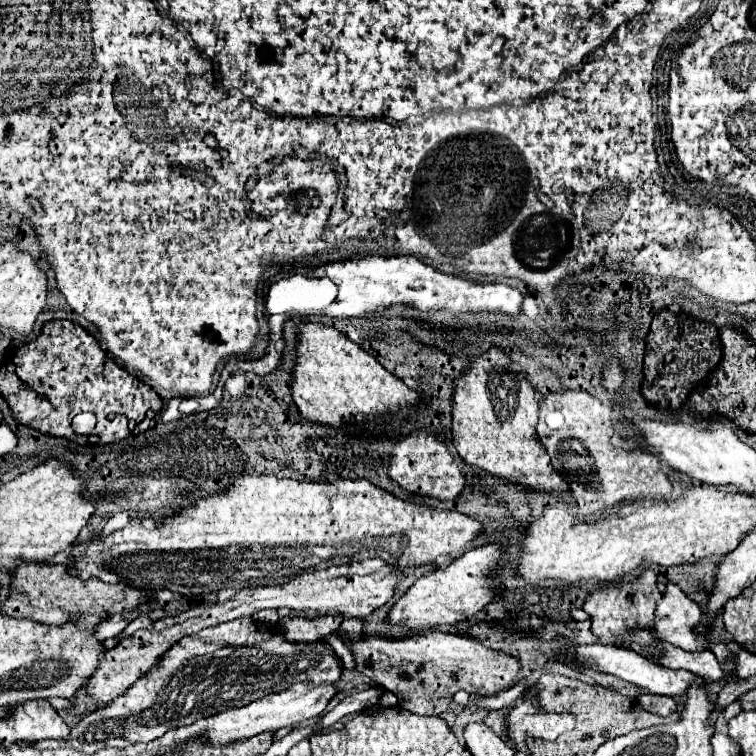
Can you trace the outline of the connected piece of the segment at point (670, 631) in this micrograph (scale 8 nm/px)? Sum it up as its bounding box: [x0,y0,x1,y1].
[652,583,708,651]

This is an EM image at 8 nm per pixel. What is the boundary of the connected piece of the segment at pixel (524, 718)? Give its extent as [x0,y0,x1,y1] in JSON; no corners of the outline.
[506,697,574,755]

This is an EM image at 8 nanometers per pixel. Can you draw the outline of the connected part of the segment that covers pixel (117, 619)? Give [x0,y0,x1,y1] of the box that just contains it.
[94,614,133,642]

